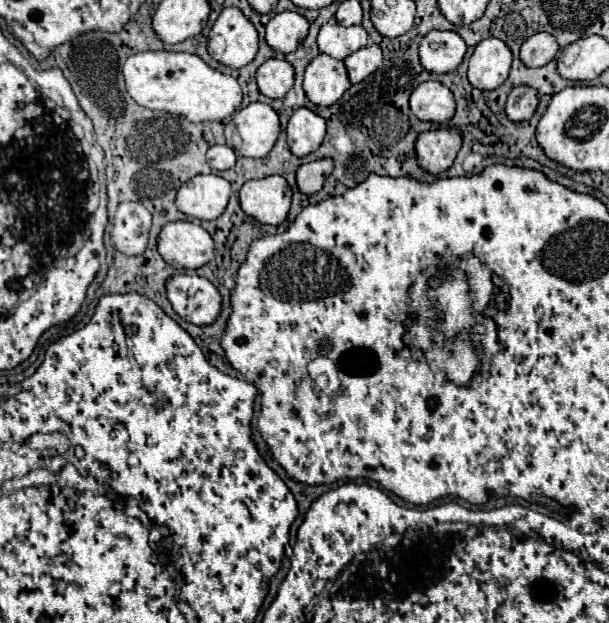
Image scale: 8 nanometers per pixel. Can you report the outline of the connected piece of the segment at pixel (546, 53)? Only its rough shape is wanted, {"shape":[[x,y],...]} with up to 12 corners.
{"shape":[[536,32],[520,48],[526,66],[538,68],[556,58],[556,36]]}

